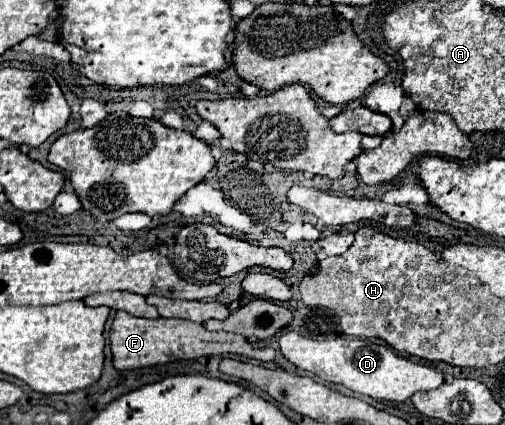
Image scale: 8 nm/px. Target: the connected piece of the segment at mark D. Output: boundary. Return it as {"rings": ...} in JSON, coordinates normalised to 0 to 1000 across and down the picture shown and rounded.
{"rings":[[[566,781],[554,795],[554,828],[594,871],[610,871],[638,889],[642,899],[677,904],[697,922],[737,932],[745,941],[772,941],[772,946],[800,946],[816,927],[832,918],[859,918],[879,899],[879,885],[863,875],[855,861],[824,856],[808,842],[780,833],[768,814],[713,800],[713,795],[661,795],[661,800],[614,800],[586,781]]]}

